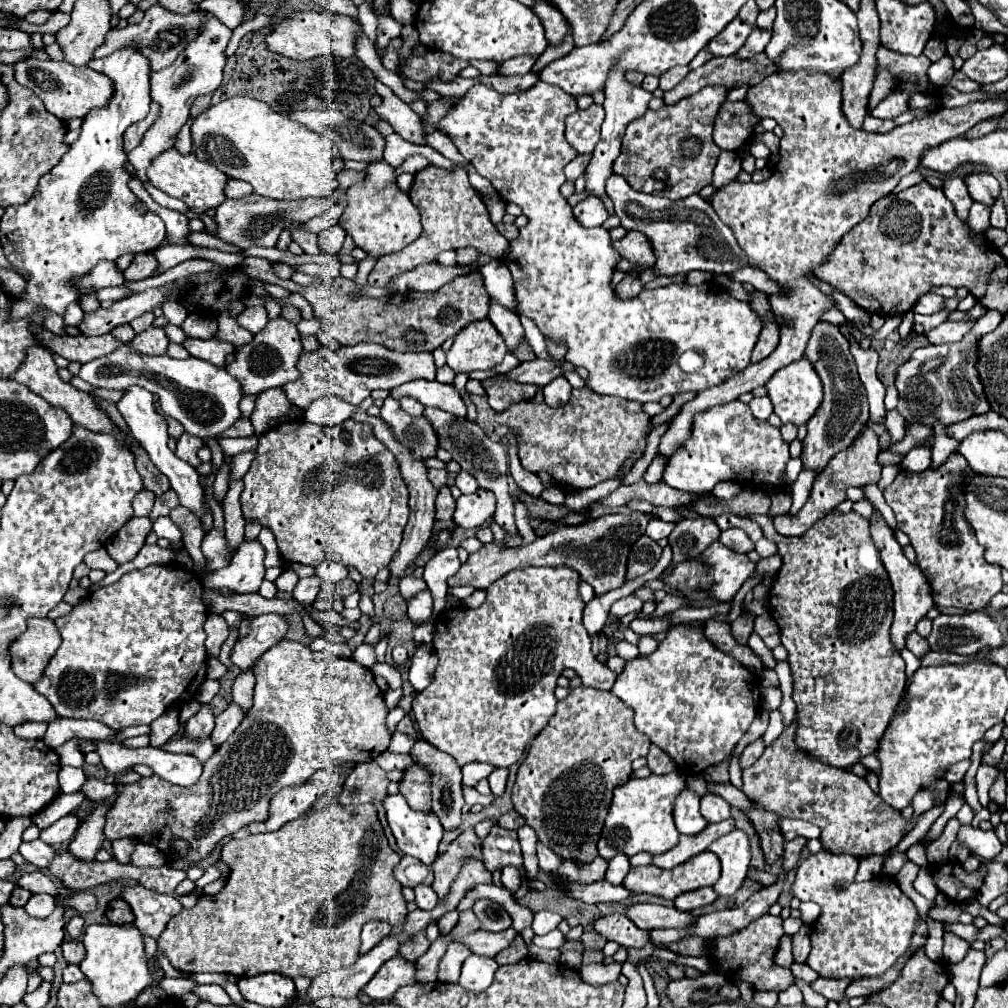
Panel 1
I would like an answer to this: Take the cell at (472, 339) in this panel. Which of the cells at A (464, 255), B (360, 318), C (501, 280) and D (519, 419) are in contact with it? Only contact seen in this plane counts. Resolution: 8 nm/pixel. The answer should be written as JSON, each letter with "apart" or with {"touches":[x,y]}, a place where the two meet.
{"A":"apart","B":{"touches":[471,323]},"C":"apart","D":"apart"}

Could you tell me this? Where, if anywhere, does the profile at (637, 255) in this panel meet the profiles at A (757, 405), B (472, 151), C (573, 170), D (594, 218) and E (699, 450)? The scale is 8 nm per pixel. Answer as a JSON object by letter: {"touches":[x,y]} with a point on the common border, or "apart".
{"A":"apart","B":{"touches":[616,250]},"C":"apart","D":"apart","E":"apart"}

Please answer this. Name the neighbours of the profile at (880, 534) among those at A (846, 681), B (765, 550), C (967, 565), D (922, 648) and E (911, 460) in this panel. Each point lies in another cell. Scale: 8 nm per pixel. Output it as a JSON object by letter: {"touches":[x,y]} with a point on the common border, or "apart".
{"A":{"touches":[890,583]},"B":"apart","C":{"touches":[928,582]},"D":{"touches":[907,638]},"E":"apart"}

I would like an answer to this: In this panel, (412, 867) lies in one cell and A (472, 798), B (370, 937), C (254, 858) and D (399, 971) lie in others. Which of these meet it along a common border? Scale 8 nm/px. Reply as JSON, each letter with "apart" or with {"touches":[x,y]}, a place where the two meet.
{"A":"apart","B":"apart","C":{"touches":[394,874]},"D":"apart"}

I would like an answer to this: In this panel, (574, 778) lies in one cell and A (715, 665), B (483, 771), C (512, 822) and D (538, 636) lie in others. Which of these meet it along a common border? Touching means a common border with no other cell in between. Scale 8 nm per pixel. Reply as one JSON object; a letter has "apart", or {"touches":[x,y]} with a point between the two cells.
{"A":{"touches":[633,715]},"B":"apart","C":{"touches":[520,815]},"D":{"touches":[543,727]}}

